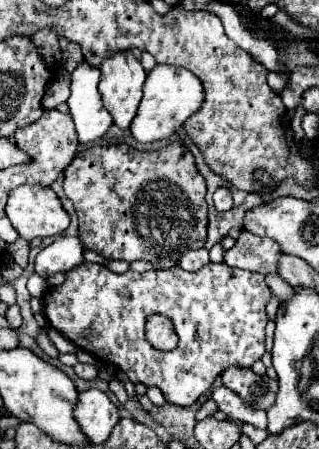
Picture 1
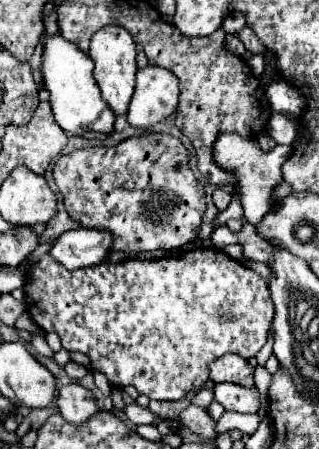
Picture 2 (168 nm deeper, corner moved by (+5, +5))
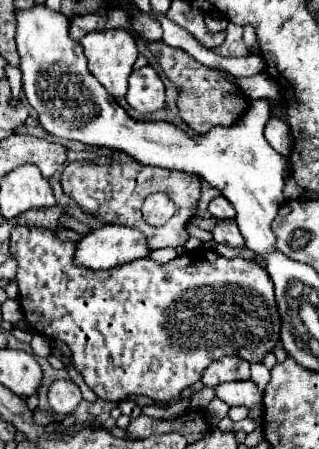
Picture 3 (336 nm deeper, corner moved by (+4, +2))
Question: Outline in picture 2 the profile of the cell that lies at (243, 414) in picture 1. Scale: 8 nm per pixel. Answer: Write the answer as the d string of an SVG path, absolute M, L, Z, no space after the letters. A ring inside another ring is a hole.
M218 383L218 385L214 385L214 399L226 411L256 413L258 407L260 407L258 391L242 387L242 385L236 385L236 383Z

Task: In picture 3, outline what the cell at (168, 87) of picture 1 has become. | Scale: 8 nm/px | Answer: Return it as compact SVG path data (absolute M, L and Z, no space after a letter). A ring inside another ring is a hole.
M149 64L141 70L133 70L129 76L129 90L125 94L125 100L141 114L161 110L165 106L165 86L157 70Z

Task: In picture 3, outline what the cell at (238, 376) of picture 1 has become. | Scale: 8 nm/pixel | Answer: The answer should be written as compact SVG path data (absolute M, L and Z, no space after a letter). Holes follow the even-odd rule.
M231 356L231 358L219 358L211 362L205 372L201 382L205 386L219 386L223 382L233 382L233 380L247 380L249 378L249 362L243 358Z

